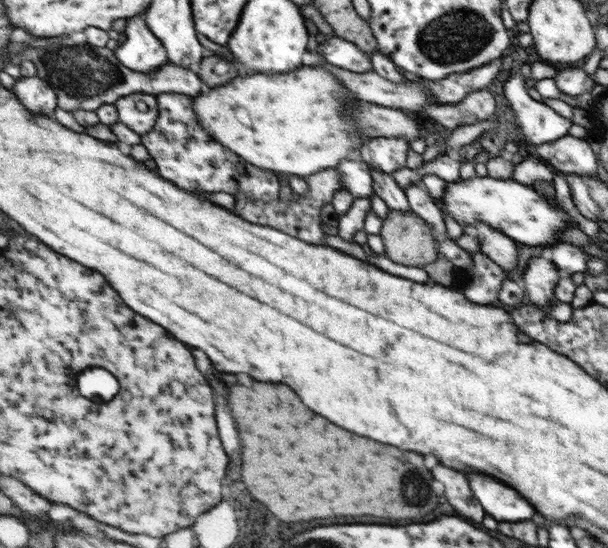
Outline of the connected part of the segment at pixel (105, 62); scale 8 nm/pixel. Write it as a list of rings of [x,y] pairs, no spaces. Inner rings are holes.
[[[51,39],[43,48],[25,51],[24,59],[31,60],[38,69],[39,77],[49,82],[58,92],[58,107],[68,112],[77,109],[97,111],[103,104],[116,104],[121,97],[143,92],[158,96],[165,92],[181,93],[197,97],[203,91],[203,81],[191,69],[168,62],[153,73],[139,73],[125,67],[117,54],[106,47],[96,47],[88,41],[77,45],[73,39]]]

